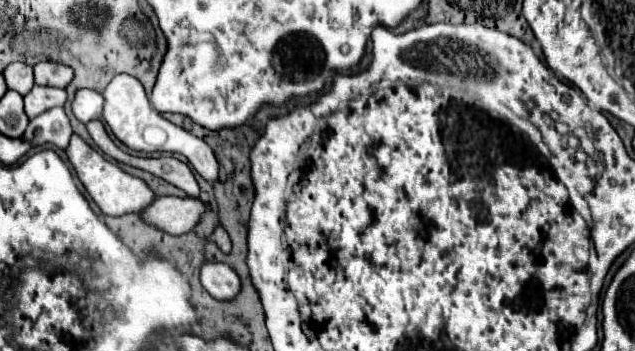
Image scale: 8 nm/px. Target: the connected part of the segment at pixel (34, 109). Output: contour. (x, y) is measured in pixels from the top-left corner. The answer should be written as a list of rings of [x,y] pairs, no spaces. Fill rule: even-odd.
[[[34,85],[32,91],[24,97],[24,111],[26,111],[28,119],[34,119],[36,115],[40,115],[52,107],[62,107],[64,103],[66,103],[64,89]]]

